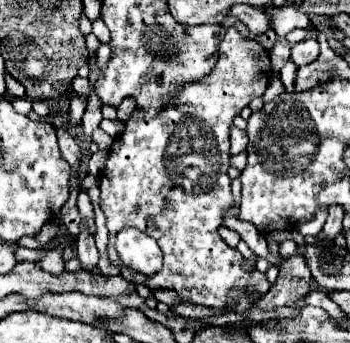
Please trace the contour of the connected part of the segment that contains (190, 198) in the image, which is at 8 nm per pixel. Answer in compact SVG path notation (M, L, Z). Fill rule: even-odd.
M228 27L218 49L218 63L208 77L186 85L150 121L144 121L136 109L126 121L124 133L114 139L108 163L100 173L100 205L110 233L106 251L118 265L114 237L122 225L134 225L154 237L164 253L164 267L148 279L150 291L174 289L182 299L224 307L228 291L238 287L240 297L232 311L242 313L252 303L248 299L250 287L262 295L270 289L266 275L256 269L246 271L238 249L228 247L218 235L224 211L234 203L228 177L228 131L234 117L252 99L262 97L270 77L269 52L254 39L242 37L236 27Z

